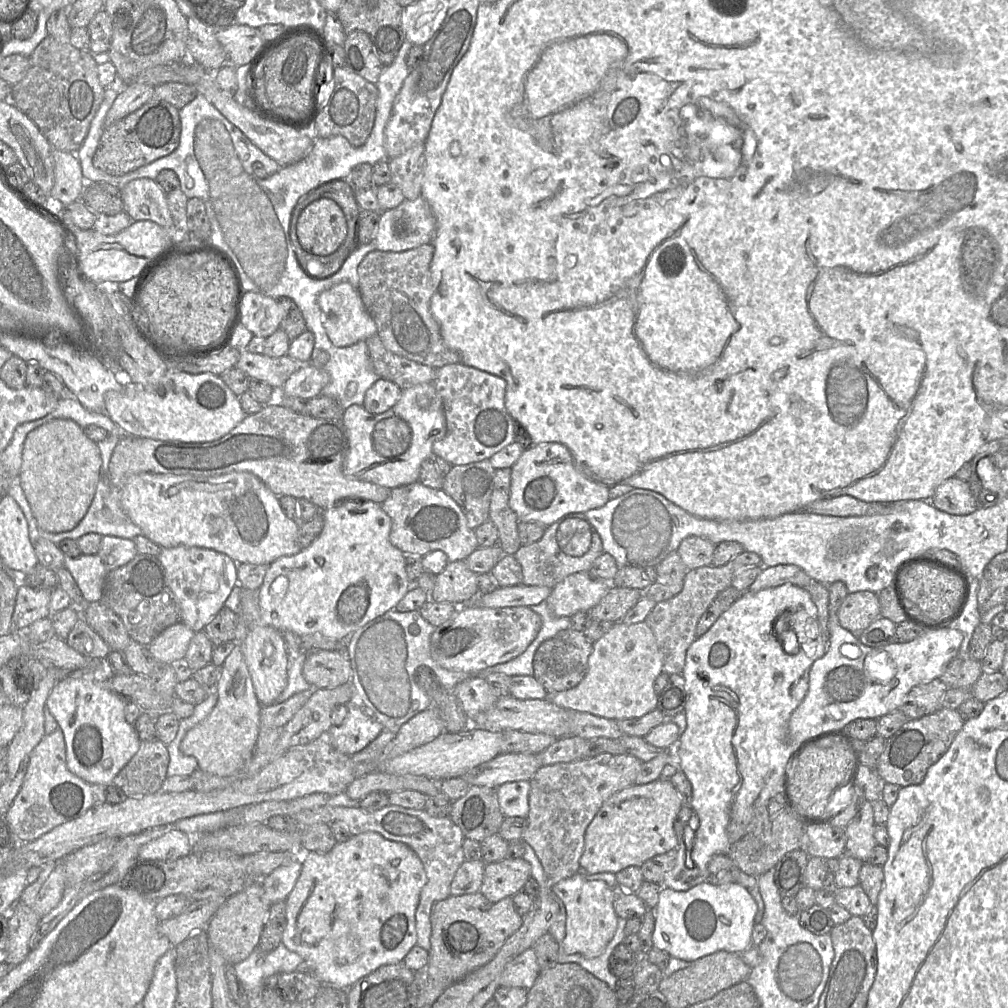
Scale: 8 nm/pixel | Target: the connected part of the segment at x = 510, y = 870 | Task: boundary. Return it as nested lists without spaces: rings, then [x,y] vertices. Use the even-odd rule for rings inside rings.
[[[504,859],[485,865],[479,892],[491,903],[521,892],[531,874],[530,864],[523,859]]]

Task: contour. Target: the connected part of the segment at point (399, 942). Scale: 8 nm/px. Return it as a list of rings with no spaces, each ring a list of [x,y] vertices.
[[[365,832],[349,837],[345,842],[338,843],[328,853],[301,853],[301,874],[287,896],[286,927],[283,931],[281,943],[290,951],[300,955],[304,961],[304,969],[308,970],[324,985],[332,985],[341,989],[349,989],[359,979],[377,970],[379,967],[403,962],[405,956],[417,943],[415,913],[420,900],[420,893],[427,882],[426,872],[418,855],[406,844],[384,838],[377,832]]]

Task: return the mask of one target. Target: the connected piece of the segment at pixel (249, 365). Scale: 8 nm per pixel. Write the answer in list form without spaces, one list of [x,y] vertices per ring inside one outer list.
[[[241,350],[235,368],[245,372],[251,379],[281,388],[292,373],[309,364],[311,361],[300,361],[288,355],[272,358]]]

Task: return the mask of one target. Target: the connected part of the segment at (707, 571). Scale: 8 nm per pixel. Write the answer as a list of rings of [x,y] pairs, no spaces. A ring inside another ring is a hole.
[[[744,551],[723,566],[705,566],[692,569],[686,574],[683,590],[679,594],[656,604],[645,622],[656,637],[663,658],[664,673],[682,674],[687,651],[698,639],[697,625],[703,614],[721,592],[732,586],[732,581],[740,570],[762,566],[762,558],[757,553]]]

